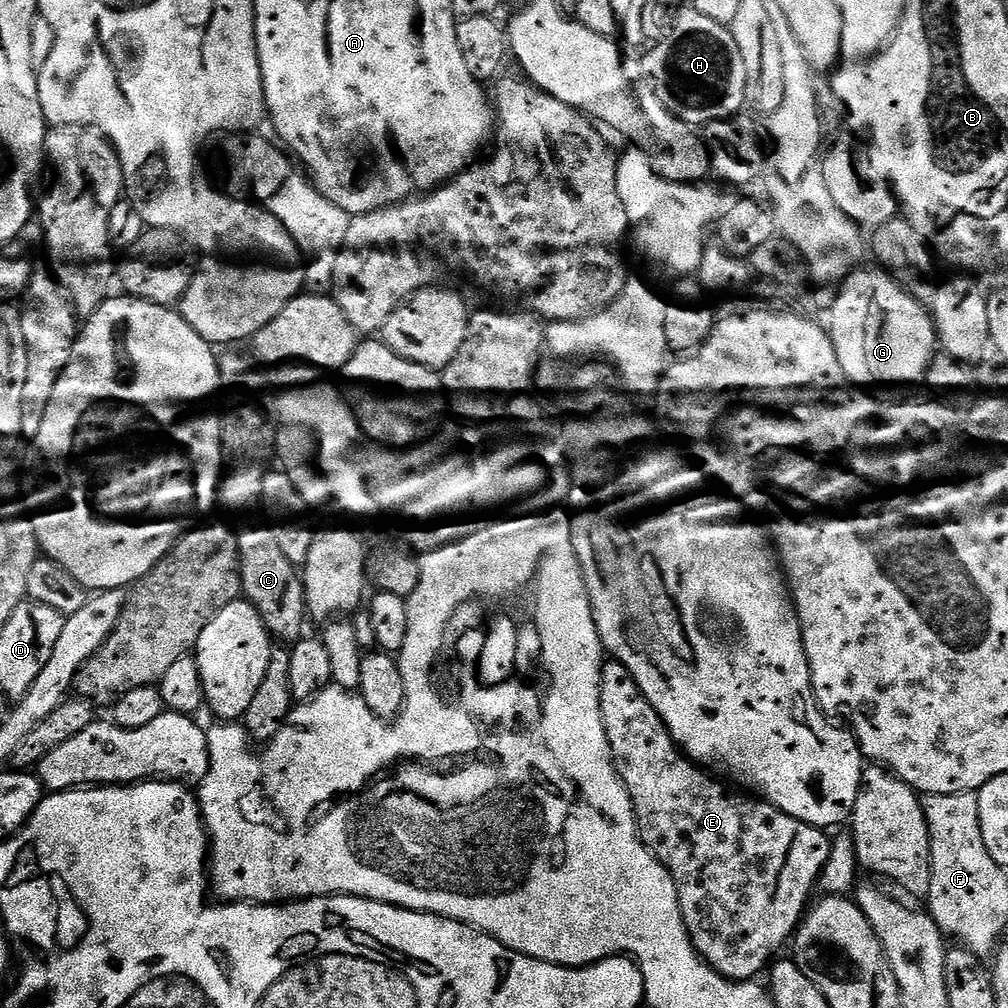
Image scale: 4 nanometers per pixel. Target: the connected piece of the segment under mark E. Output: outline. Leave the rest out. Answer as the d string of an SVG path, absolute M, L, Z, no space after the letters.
M609 659L600 671L600 709L602 710L602 722L606 730L606 738L610 742L612 760L616 764L616 772L620 776L621 782L626 786L628 796L632 800L632 809L636 815L636 826L640 830L640 837L647 846L650 855L663 868L667 868L674 878L674 886L678 890L678 898L680 899L682 918L694 950L719 976L724 976L728 980L737 982L755 981L757 979L756 975L760 971L763 973L777 959L778 953L776 951L784 943L785 947L793 939L796 929L799 928L801 920L804 919L806 909L810 904L808 895L811 894L812 888L814 892L814 889L817 887L826 862L830 858L832 840L829 833L825 829L815 828L809 824L803 824L800 820L790 818L782 810L778 810L763 799L753 798L751 795L741 794L731 787L728 787L728 789L723 788L720 784L715 784L708 777L711 775L703 767L697 766L676 747L676 744L672 741L672 735L666 730L666 726L658 714L658 710L654 710L654 706L650 706L650 702L642 694L642 690L638 686L638 682L634 682L630 670L626 670L626 666L622 666L617 660Z

